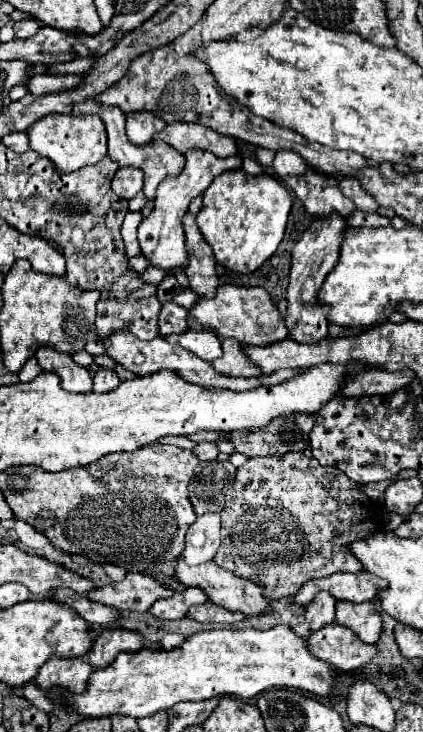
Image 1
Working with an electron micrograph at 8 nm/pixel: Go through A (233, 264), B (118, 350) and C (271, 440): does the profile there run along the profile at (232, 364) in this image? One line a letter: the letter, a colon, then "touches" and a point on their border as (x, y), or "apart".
A: apart
B: touches (233, 376)
C: apart

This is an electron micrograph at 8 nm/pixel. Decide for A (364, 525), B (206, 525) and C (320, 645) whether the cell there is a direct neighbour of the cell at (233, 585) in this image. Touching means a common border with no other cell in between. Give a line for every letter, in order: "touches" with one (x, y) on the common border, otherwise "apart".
A: touches (243, 578)
B: touches (196, 564)
C: apart

